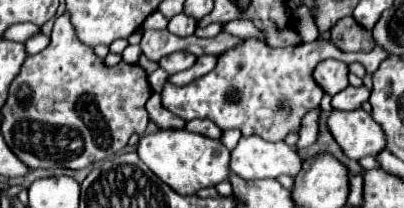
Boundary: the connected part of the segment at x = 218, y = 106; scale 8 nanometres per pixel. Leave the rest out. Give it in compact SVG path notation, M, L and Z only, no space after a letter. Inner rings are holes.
M246 39L238 49L222 53L214 71L194 79L190 85L180 87L166 81L162 105L184 121L210 119L220 129L240 129L244 137L260 135L264 141L282 141L290 131L298 131L306 111L320 105L324 91L314 83L312 71L320 61L330 57L344 63L358 61L368 73L374 73L388 53L382 47L374 47L368 53L342 53L334 43L322 39L286 49L270 49L262 41Z

